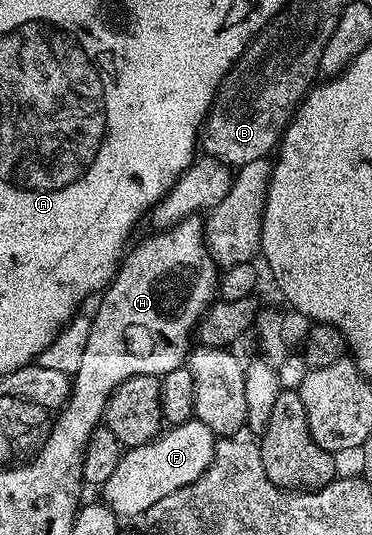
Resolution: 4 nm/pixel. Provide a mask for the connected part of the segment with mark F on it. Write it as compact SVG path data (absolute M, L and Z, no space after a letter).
M193 419L165 428L152 441L131 446L121 452L118 467L114 467L114 475L110 475L102 487L103 504L110 506L117 518L139 518L150 507L154 507L158 499L166 499L166 495L202 476L214 459L217 440L218 437L206 423Z

